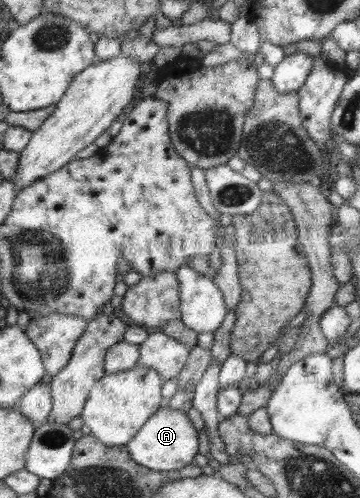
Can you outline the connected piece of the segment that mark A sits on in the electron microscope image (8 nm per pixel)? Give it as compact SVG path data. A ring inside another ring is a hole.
M165 405L149 417L149 420L137 431L137 434L126 444L130 457L151 470L173 470L187 467L194 461L198 449L198 430L189 420L185 411L169 408Z

